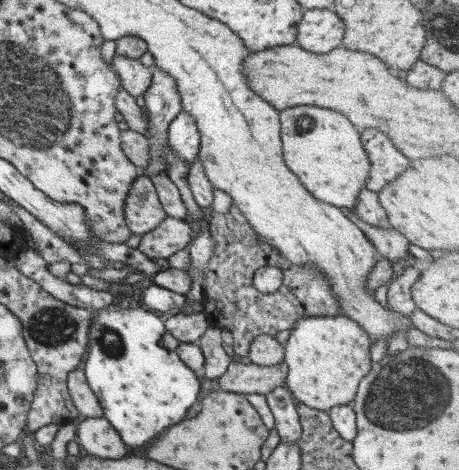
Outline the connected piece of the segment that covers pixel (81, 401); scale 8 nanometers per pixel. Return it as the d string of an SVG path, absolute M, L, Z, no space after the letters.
M83 370L69 371L66 379L67 393L81 417L102 417L103 409L85 381Z

